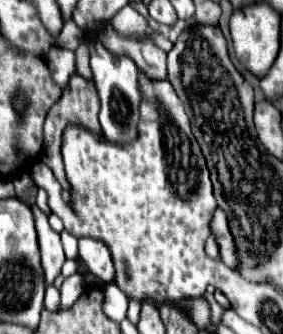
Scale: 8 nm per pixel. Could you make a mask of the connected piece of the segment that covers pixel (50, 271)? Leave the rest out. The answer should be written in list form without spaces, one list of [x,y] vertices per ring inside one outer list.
[[[32,206],[35,225],[37,225],[37,235],[39,235],[39,251],[41,251],[41,265],[45,273],[45,285],[53,285],[55,277],[61,275],[61,265],[65,261],[63,247],[59,233],[51,229],[47,215],[37,207]]]

